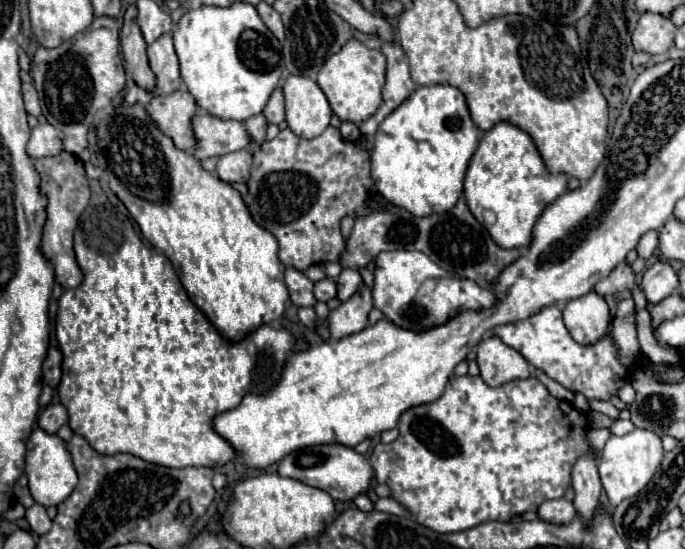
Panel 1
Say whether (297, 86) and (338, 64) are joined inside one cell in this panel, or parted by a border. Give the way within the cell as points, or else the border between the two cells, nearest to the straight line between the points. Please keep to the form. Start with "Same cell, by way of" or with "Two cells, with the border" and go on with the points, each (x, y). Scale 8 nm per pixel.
Two cells, with the border (316, 80), (323, 93), (325, 93), (325, 97), (327, 97), (327, 101), (329, 101), (334, 114)

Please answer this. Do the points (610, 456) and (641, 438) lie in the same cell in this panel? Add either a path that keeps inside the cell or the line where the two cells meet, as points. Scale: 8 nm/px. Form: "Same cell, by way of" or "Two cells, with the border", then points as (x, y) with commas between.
Same cell, by way of (625, 447)

